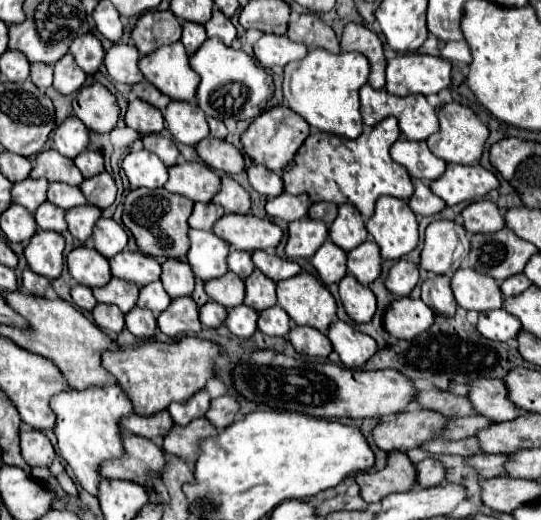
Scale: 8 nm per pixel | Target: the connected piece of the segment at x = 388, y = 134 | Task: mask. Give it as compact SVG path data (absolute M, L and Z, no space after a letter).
M386 117L384 121L380 121L370 131L362 133L356 139L334 137L330 133L314 131L308 135L308 139L298 149L294 161L288 163L282 173L284 191L292 195L308 193L314 203L316 201L332 201L336 205L352 203L368 219L374 213L374 203L378 197L390 195L398 199L410 199L414 191L410 175L404 169L404 165L396 163L388 153L398 137L400 129L396 117Z

